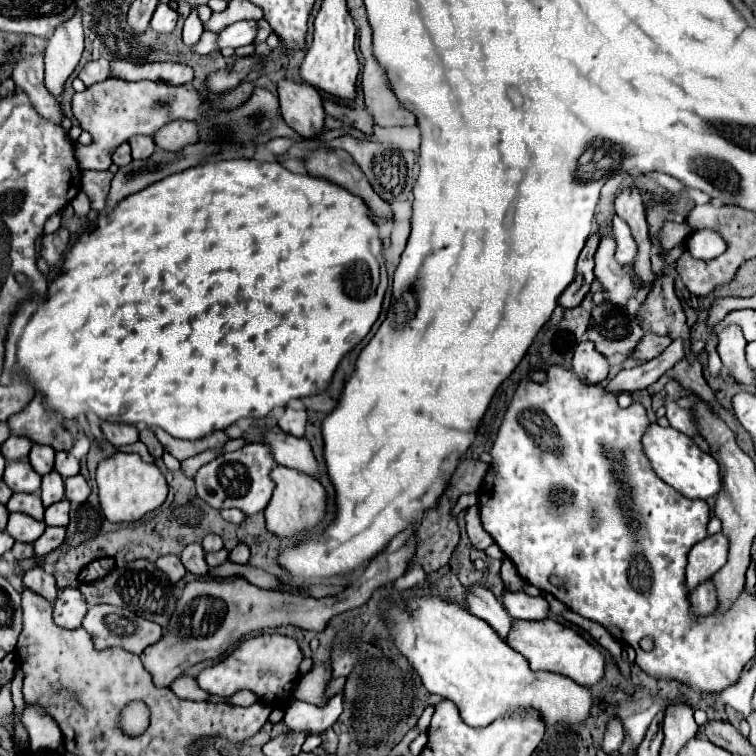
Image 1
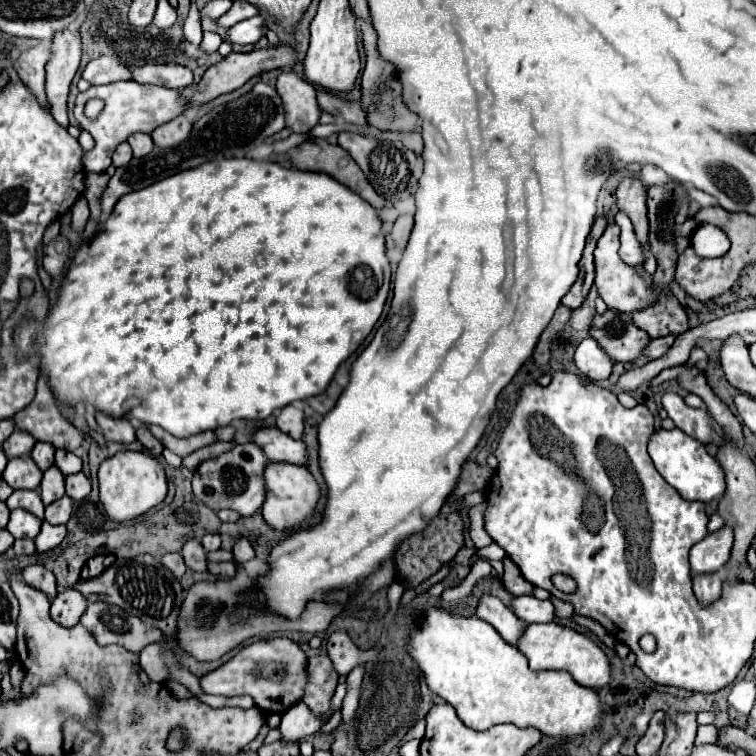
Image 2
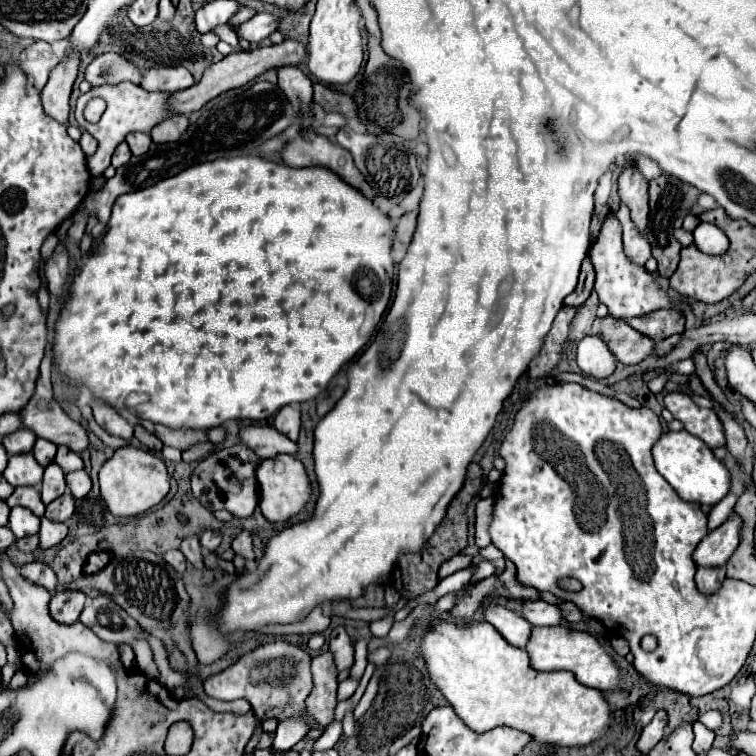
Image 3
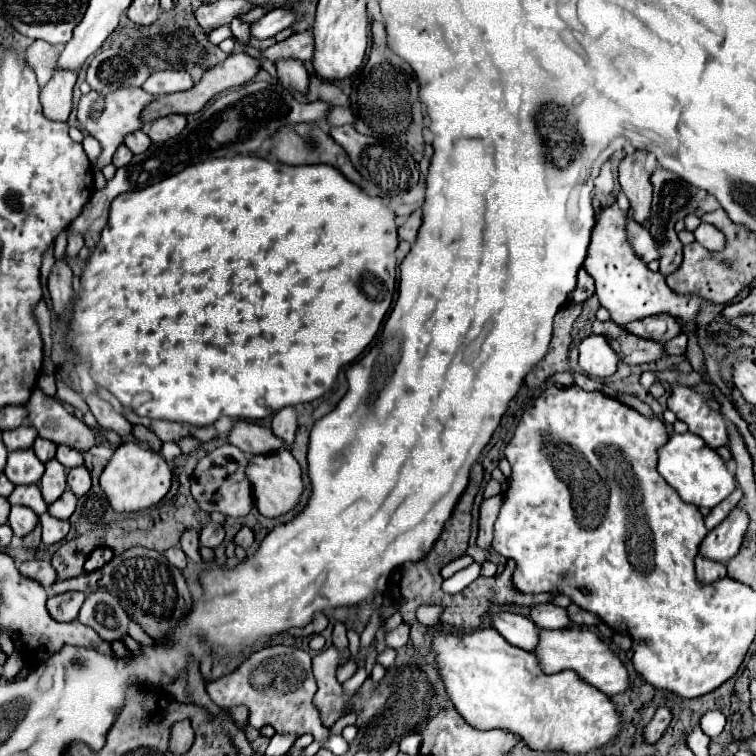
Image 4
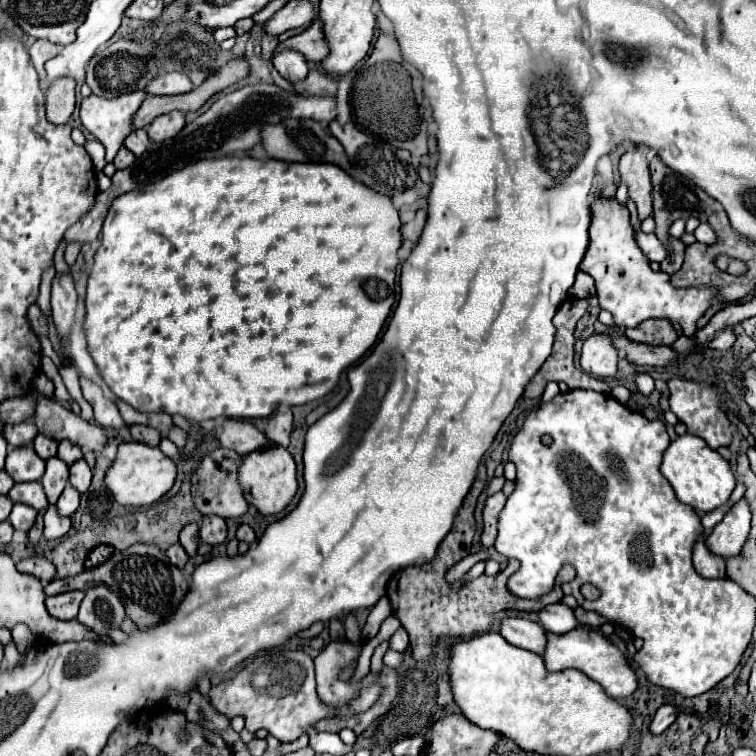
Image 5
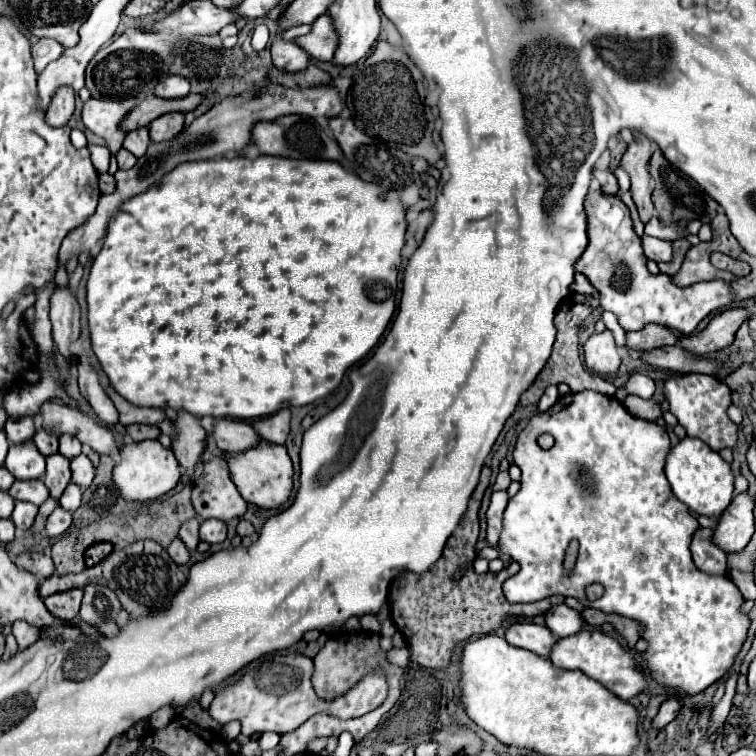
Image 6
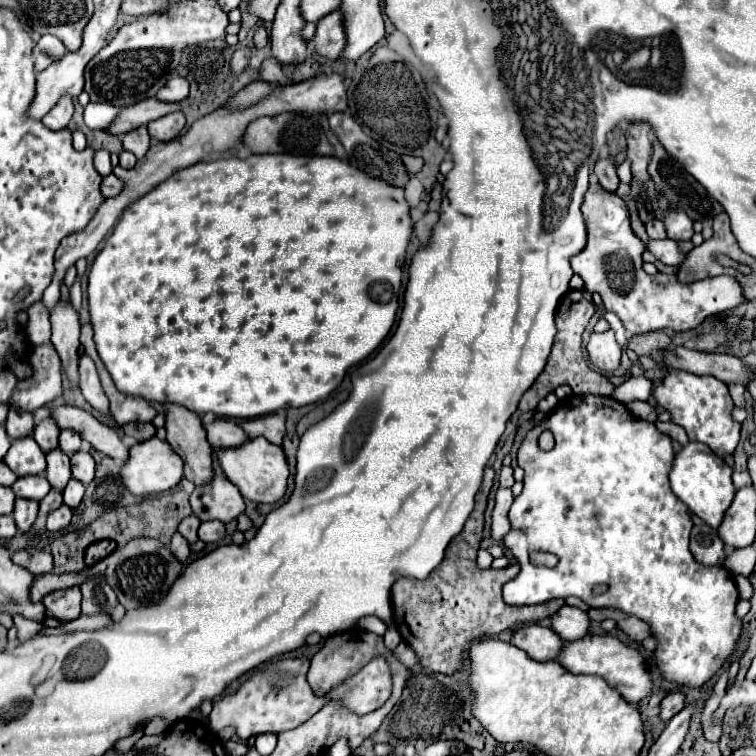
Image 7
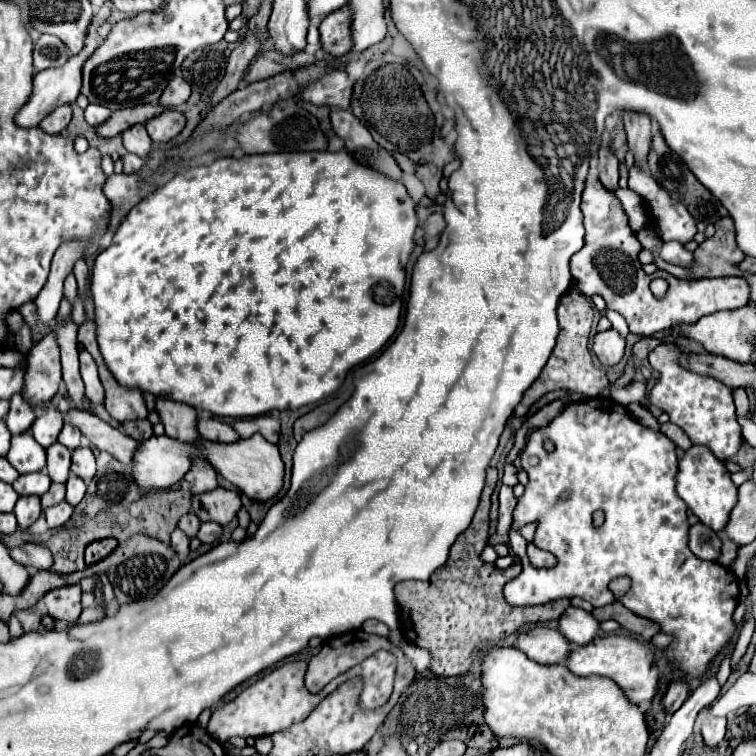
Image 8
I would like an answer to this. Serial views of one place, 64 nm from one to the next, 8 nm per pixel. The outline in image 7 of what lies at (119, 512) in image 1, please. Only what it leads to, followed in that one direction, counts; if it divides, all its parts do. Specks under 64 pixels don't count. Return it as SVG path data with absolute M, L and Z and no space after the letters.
M154 436L146 442L134 444L128 450L128 458L126 458L124 466L120 468L120 478L122 478L122 484L128 488L128 492L134 494L134 496L160 494L160 492L174 488L180 482L180 478L182 478L182 458L172 450L172 446L168 442L162 442Z

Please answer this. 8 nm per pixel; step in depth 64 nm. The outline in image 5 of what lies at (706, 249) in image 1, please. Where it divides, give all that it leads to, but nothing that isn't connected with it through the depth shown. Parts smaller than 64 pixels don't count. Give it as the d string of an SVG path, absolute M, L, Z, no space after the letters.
M702 222L696 230L694 230L694 236L696 236L696 240L698 242L702 242L702 244L714 244L714 242L718 242L718 236L714 234L714 230L710 228L710 224L708 222Z

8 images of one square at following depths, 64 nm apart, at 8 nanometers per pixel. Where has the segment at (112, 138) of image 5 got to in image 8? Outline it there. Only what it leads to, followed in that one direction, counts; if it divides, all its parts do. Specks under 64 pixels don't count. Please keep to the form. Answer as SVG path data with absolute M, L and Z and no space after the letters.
M88 104L88 108L84 110L86 112L86 122L90 126L100 126L102 122L106 122L110 118L110 110L106 106L98 106L98 104Z

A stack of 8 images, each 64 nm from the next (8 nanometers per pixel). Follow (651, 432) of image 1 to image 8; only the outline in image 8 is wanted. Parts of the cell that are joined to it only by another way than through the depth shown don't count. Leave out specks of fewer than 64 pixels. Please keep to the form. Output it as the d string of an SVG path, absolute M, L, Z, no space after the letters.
M692 446L684 452L682 460L678 462L676 492L686 502L686 506L700 518L700 522L710 526L714 532L724 530L730 510L736 506L738 500L738 492L730 480L730 472L726 470L724 462L720 462L706 446Z

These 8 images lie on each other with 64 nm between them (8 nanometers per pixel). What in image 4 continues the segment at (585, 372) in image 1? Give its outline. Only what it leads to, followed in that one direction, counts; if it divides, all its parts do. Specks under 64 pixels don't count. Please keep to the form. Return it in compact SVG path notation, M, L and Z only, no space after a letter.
M588 336L580 342L578 346L580 350L580 368L592 376L592 378L608 378L616 372L616 364L618 364L618 356L614 354L614 350L608 346L606 338L602 336Z

